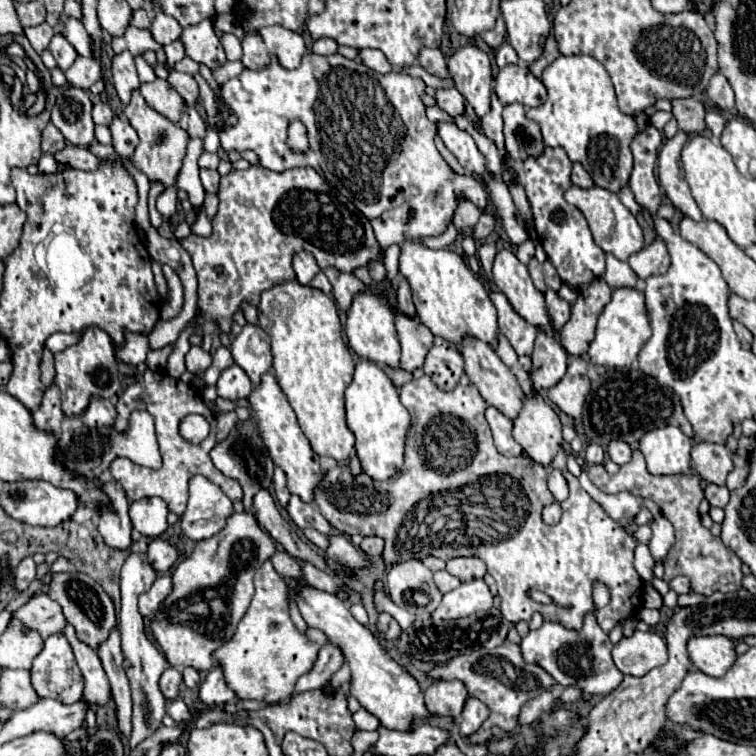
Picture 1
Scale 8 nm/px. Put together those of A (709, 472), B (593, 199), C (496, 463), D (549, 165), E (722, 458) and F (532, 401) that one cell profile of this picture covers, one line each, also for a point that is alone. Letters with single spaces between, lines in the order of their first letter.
A E
B
C
D
F

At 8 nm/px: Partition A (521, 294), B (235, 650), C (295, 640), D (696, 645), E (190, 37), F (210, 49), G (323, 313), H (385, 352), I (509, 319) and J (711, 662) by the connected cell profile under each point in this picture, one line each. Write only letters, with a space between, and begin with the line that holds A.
A
B C
D J
E F
G
H
I

